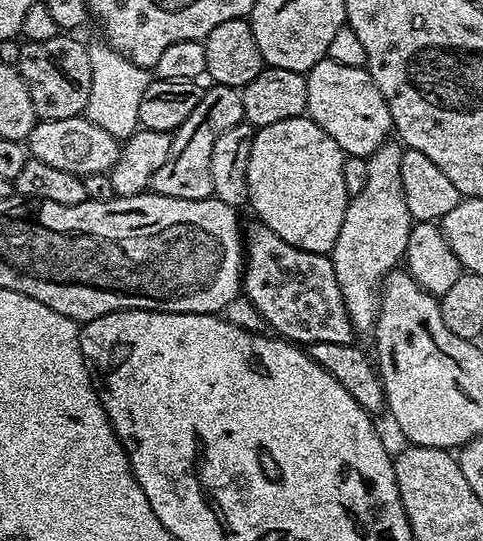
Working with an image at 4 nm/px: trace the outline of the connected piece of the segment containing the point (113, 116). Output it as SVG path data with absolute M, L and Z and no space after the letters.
M109 44L102 45L90 47L89 64L93 68L93 88L89 88L89 104L85 116L97 124L97 128L105 128L105 132L115 138L126 140L140 129L137 111L141 105L141 96L145 96L145 88L149 88L153 78L148 67L133 64Z

